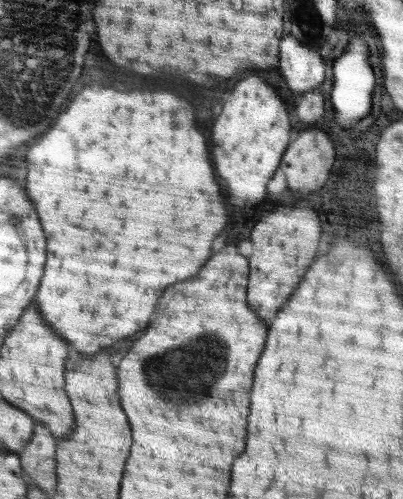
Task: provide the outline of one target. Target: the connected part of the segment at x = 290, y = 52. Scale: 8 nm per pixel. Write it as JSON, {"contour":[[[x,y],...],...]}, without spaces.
{"contour":[[[292,34],[280,42],[279,68],[292,96],[319,88],[324,82],[326,65],[320,50],[298,43]]]}

